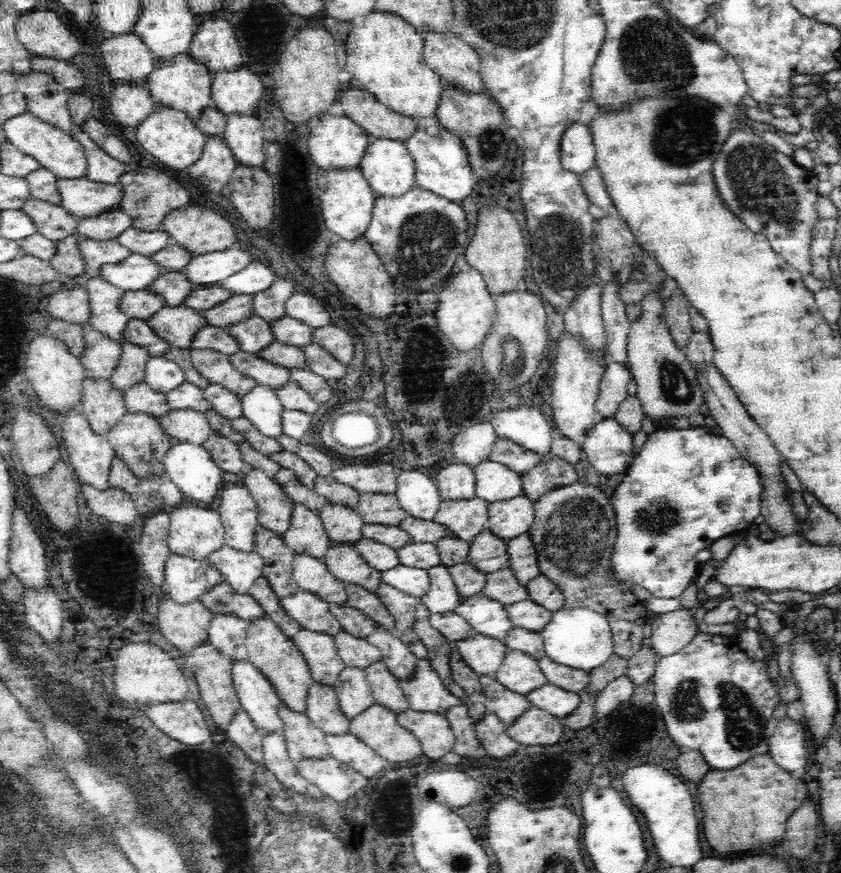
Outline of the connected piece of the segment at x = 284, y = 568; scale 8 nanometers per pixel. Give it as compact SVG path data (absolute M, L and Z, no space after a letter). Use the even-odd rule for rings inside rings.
M258 524L254 551L263 558L264 579L270 584L278 598L292 596L294 592L301 590L293 580L292 553L282 537L276 536L272 530Z

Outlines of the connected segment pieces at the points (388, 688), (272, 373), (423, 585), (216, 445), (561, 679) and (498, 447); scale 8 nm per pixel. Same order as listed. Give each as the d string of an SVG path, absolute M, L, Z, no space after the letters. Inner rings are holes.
M384 662L370 664L365 673L376 704L382 704L396 714L408 710L409 702L400 688L399 680L388 670Z
M238 350L230 355L231 363L243 373L250 376L258 385L268 388L280 388L283 384L290 381L289 368L284 368L271 361L264 360L257 353L244 352Z
M402 564L390 567L382 573L381 582L389 584L410 596L420 598L427 593L430 577L427 569L410 568Z
M212 433L202 445L210 453L212 460L224 472L238 474L238 472L245 473L250 469L250 466L243 461L239 443L230 440L226 436L220 436L219 433Z
M547 656L539 660L539 667L545 674L548 684L553 684L568 692L579 693L580 690L585 690L590 680L588 670L562 666L562 664L550 660Z
M498 438L492 447L488 460L504 464L508 470L524 476L532 470L542 458L542 454L536 454L509 438Z

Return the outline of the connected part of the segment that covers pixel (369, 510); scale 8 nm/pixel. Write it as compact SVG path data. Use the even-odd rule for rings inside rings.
M360 494L357 512L365 524L399 526L408 516L394 494Z

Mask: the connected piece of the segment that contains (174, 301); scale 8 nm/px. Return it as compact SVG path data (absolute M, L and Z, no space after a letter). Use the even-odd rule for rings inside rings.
M164 271L145 289L163 298L165 306L180 306L195 287L183 271Z

